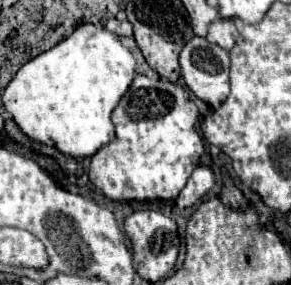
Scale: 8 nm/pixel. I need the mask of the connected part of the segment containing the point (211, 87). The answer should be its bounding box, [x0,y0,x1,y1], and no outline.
[179,37,229,107]

